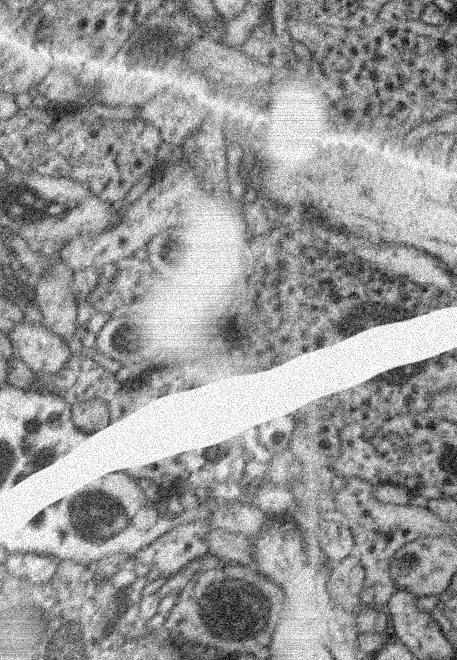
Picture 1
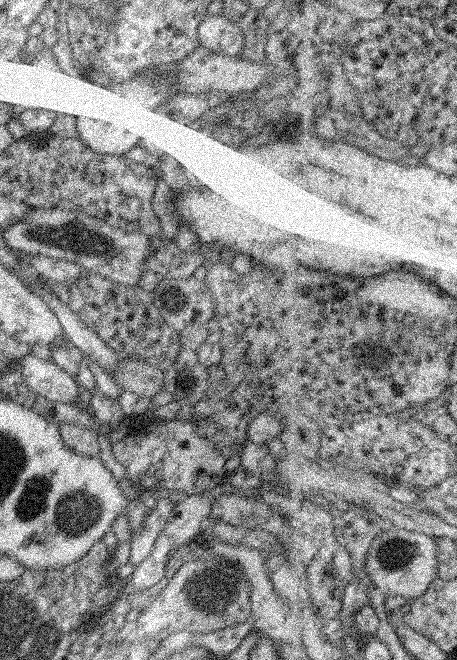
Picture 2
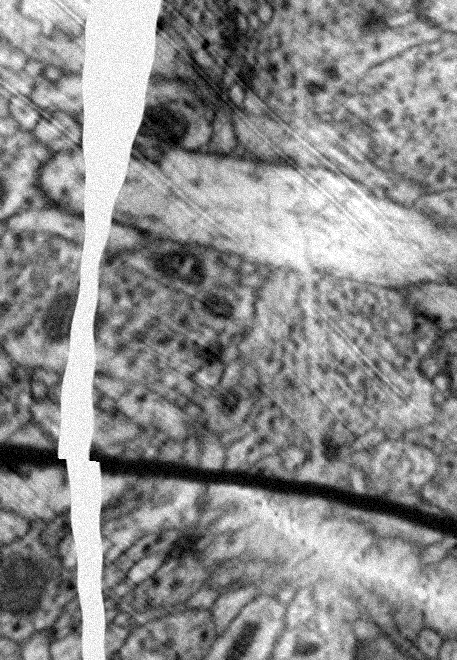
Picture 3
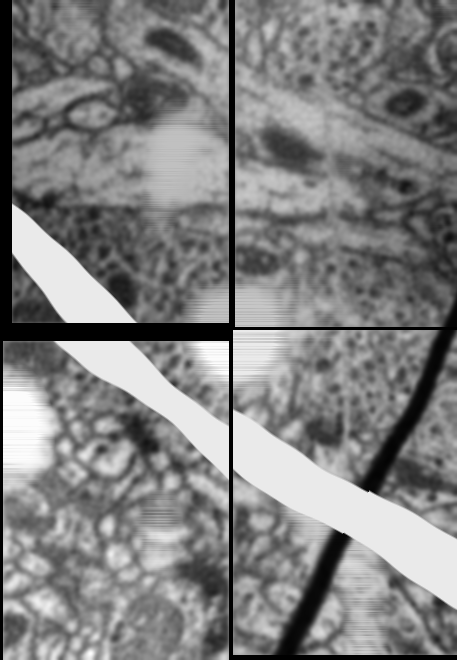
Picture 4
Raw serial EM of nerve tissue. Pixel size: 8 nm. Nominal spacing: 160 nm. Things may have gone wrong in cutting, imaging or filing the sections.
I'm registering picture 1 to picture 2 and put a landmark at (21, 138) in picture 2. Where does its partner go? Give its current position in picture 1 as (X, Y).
(27, 110)

